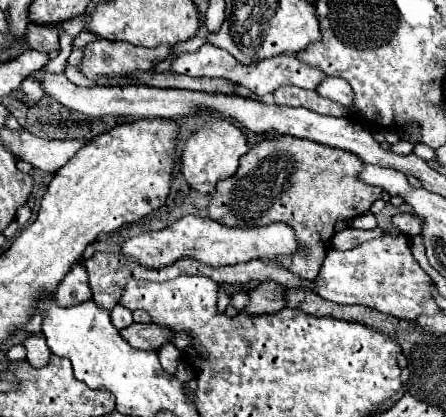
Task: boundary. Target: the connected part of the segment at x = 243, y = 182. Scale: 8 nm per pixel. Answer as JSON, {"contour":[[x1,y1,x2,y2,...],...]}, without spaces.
{"contour":[[293,136,265,138,245,156,235,176,221,180,209,204,209,218,225,226,265,226,285,222,295,228,297,240,305,246,291,258,275,258,293,274,315,280,329,250,329,240,337,222,349,222,369,212,371,204,381,198,383,190,359,180,363,162,353,152,331,148,319,142]]}

